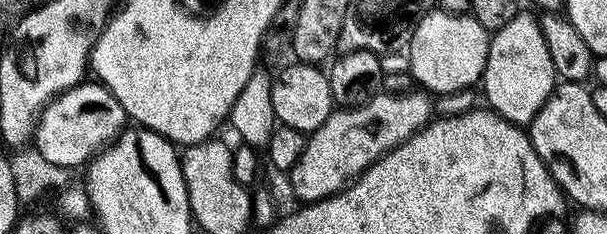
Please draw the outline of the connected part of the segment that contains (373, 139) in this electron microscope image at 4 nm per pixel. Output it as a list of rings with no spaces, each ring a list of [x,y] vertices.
[[[380,91],[369,102],[356,108],[339,108],[315,132],[307,136],[301,158],[291,167],[291,192],[303,204],[315,204],[342,192],[369,165],[386,152],[401,146],[414,132],[420,132],[433,119],[433,100],[426,91]]]

